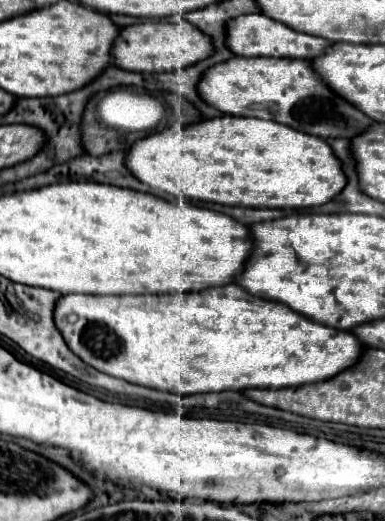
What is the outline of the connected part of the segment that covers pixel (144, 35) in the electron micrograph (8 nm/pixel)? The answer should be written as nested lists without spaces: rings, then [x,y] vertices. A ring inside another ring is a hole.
[[[136,23],[122,27],[112,43],[112,65],[140,73],[162,73],[184,69],[212,53],[210,39],[190,23]]]

